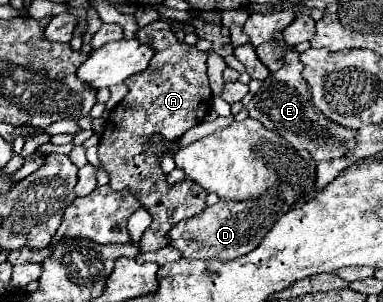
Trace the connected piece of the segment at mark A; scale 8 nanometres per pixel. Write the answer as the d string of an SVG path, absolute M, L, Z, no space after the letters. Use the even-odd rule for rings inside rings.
M155 20L155 22L139 28L137 38L141 42L153 46L155 56L145 72L139 72L139 74L125 80L125 84L129 86L129 94L117 104L117 108L111 110L111 116L105 124L105 132L103 132L101 142L99 142L99 158L103 162L105 172L109 174L109 186L117 192L121 192L121 190L133 192L137 196L137 200L141 202L141 206L153 218L151 226L143 232L141 240L137 242L139 254L141 254L141 252L153 252L157 248L169 245L169 230L175 224L179 224L181 220L197 216L205 208L205 196L207 196L207 192L199 184L193 184L191 180L183 180L183 182L175 184L173 188L169 188L165 182L165 174L161 172L161 164L159 164L161 158L159 156L145 156L143 146L145 146L145 142L149 142L149 136L153 136L153 134L161 134L161 136L165 136L165 140L177 140L189 128L203 122L203 116L211 110L211 96L213 94L211 94L209 80L207 80L207 64L205 64L207 52L199 52L195 46L179 42L175 38L175 32L171 30L171 24L167 24L163 20Z

